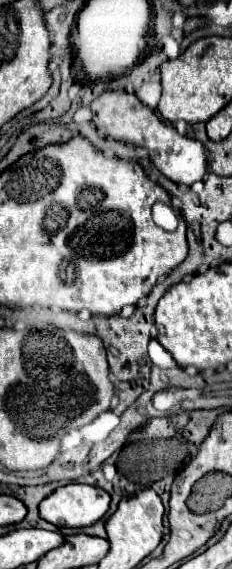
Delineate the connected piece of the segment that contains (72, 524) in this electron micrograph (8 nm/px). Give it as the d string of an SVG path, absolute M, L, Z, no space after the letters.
M66 484L40 502L40 516L58 528L82 528L98 522L110 506L110 496L98 486Z

